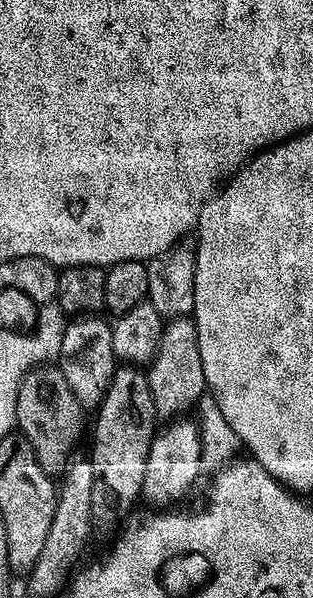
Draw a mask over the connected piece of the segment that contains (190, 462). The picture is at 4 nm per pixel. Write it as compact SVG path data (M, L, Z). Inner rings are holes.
M177 417L166 422L165 428L158 430L151 441L151 449L147 449L147 473L143 473L140 498L150 503L150 508L163 509L175 499L179 498L189 483L197 479L197 474L202 474L201 465L201 429L189 417Z

